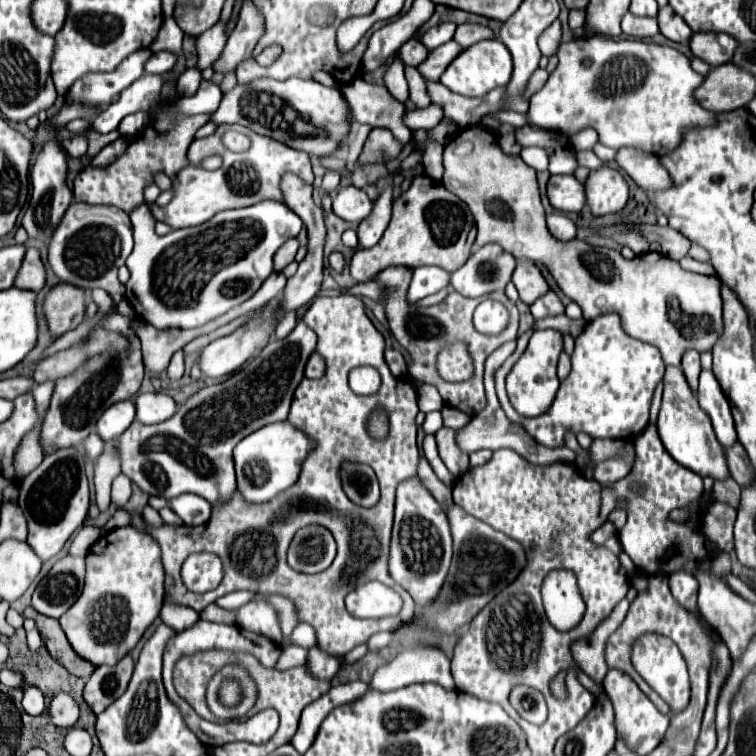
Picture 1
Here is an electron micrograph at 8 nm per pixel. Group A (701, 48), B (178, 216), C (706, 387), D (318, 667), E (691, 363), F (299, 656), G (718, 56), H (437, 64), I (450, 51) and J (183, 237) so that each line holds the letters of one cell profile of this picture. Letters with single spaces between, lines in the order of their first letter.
A G
B
C
D
E
F
H I
J

